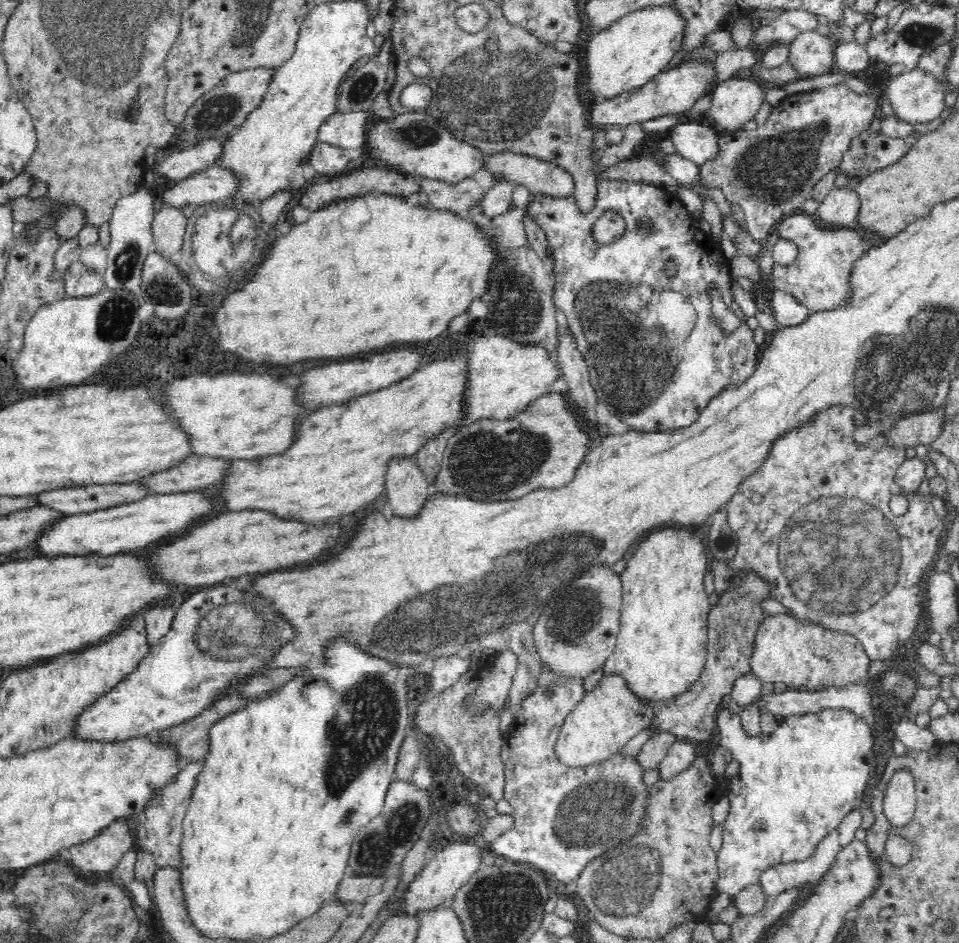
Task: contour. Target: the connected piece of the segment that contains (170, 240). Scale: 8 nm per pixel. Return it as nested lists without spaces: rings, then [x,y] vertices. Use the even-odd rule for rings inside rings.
[[[157,207],[152,216],[150,232],[156,252],[163,257],[171,257],[182,250],[187,218],[176,208]]]

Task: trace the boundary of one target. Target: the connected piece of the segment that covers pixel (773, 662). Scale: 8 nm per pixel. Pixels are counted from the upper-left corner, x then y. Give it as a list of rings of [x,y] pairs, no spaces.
[[[770,616],[756,636],[750,672],[765,685],[782,682],[787,690],[814,691],[818,686],[830,684],[860,684],[868,676],[874,661],[854,633],[828,628],[796,616]]]

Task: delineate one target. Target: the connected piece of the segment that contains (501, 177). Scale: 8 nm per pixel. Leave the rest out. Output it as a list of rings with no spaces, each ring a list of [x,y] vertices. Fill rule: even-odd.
[[[511,150],[484,154],[481,157],[479,173],[488,182],[493,180],[512,183],[514,187],[518,185],[525,186],[531,196],[540,195],[560,199],[570,197],[573,195],[575,184],[568,172],[556,163],[542,160],[528,153],[512,152]]]

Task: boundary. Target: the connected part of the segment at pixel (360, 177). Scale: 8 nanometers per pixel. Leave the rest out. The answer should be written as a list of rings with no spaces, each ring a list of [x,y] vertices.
[[[363,169],[353,171],[346,176],[335,176],[324,180],[315,180],[308,184],[301,192],[300,203],[310,211],[317,211],[325,205],[338,199],[351,199],[352,197],[363,197],[364,195],[394,195],[395,197],[407,198],[416,194],[421,189],[419,180],[404,178],[402,175],[392,174],[388,171],[376,169]]]

